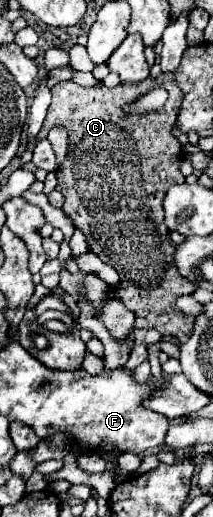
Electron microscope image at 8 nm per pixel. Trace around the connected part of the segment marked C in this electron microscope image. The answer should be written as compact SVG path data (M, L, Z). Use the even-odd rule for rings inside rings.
M162 73L158 79L144 79L140 83L120 83L114 89L108 89L104 85L86 89L86 87L76 85L74 81L64 81L52 87L52 103L48 107L48 115L38 133L38 139L44 139L48 131L56 125L64 125L68 129L68 135L70 135L68 157L64 165L58 169L56 189L66 197L64 213L72 219L74 227L84 233L88 249L94 255L98 255L104 263L112 265L118 271L120 283L112 285L114 297L118 297L124 303L124 307L136 315L134 329L156 329L162 335L172 333L180 341L186 341L192 335L194 317L184 315L176 307L176 299L180 295L192 295L196 291L196 285L184 279L174 265L176 247L170 241L168 227L164 225L164 209L162 209L166 191L176 183L184 183L184 175L180 173L182 145L170 133L178 117L182 99L184 99L184 93L174 81L172 73ZM154 87L162 87L168 91L168 99L162 107L158 107L152 113L146 113L146 121L134 121L132 117L124 117L124 119L120 117L120 109L124 105L132 105L138 97L142 97ZM106 169L116 169L116 187L108 179Z

